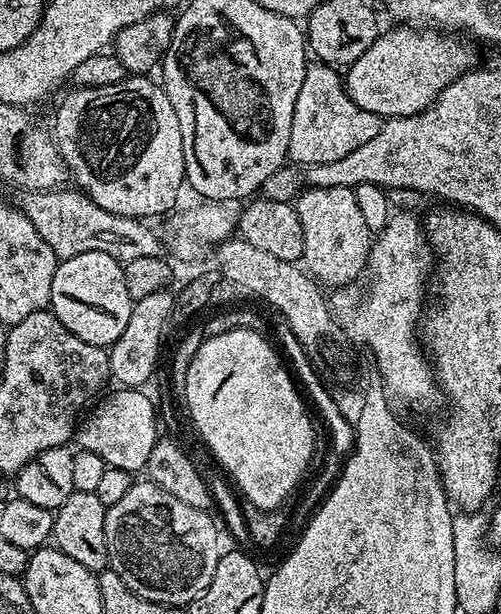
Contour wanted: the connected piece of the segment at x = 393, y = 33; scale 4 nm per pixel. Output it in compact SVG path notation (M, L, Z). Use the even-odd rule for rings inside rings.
M394 25L391 31L383 30L372 45L368 45L368 53L362 54L352 66L345 68L344 82L346 92L360 105L360 109L368 109L368 113L381 115L383 120L399 119L420 113L431 107L448 89L450 83L461 78L475 66L474 55L470 51L462 51L457 38L438 29L423 29L418 25Z

